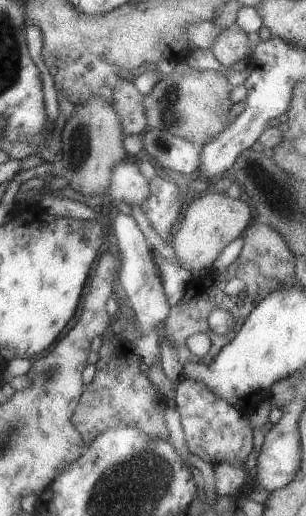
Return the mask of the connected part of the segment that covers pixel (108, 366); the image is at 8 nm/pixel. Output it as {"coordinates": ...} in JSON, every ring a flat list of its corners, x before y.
{"coordinates":[[120,305,119,318,113,320,106,333,102,335,103,342,98,352,99,360,95,363,97,370,93,381,90,386,85,387,74,412,73,422,81,433,84,447,88,447,105,431,121,427,135,427,151,438,170,441,164,418,169,401,148,379,147,374,140,370,142,358,134,352,136,346,126,337,126,323,130,321,130,317,134,318,136,337,142,337,135,312]]}

